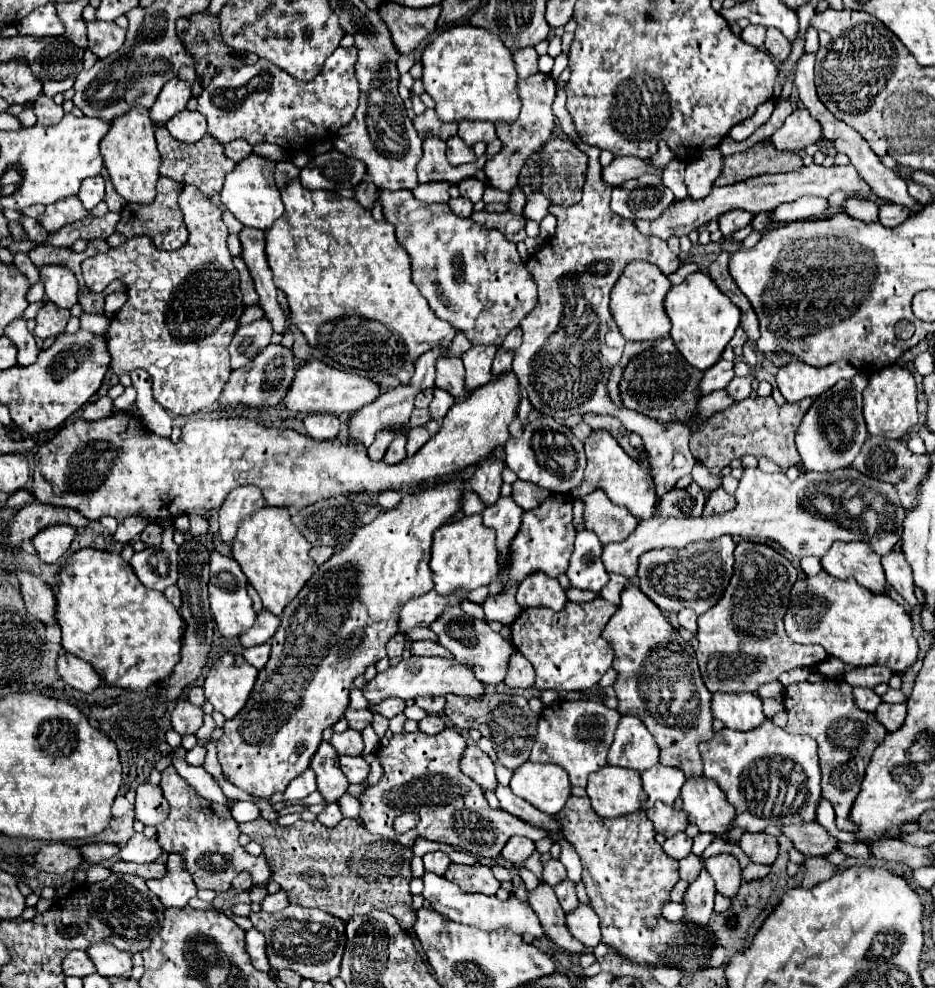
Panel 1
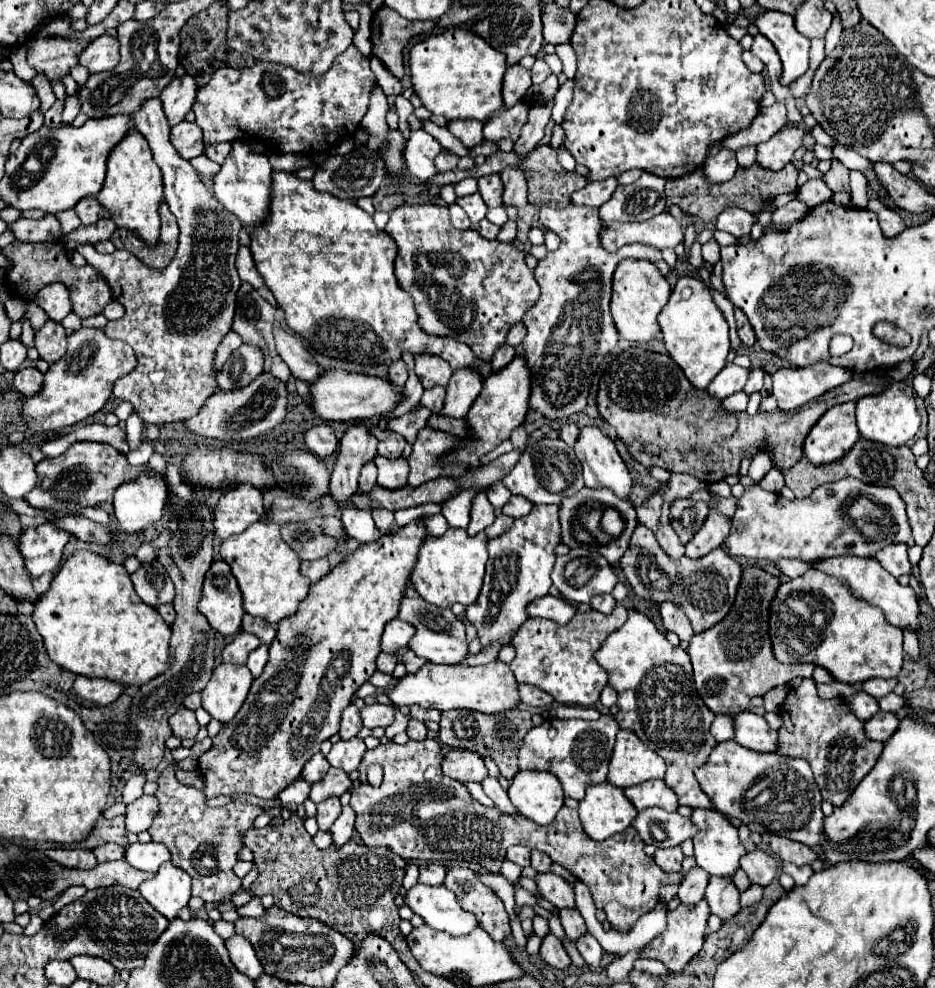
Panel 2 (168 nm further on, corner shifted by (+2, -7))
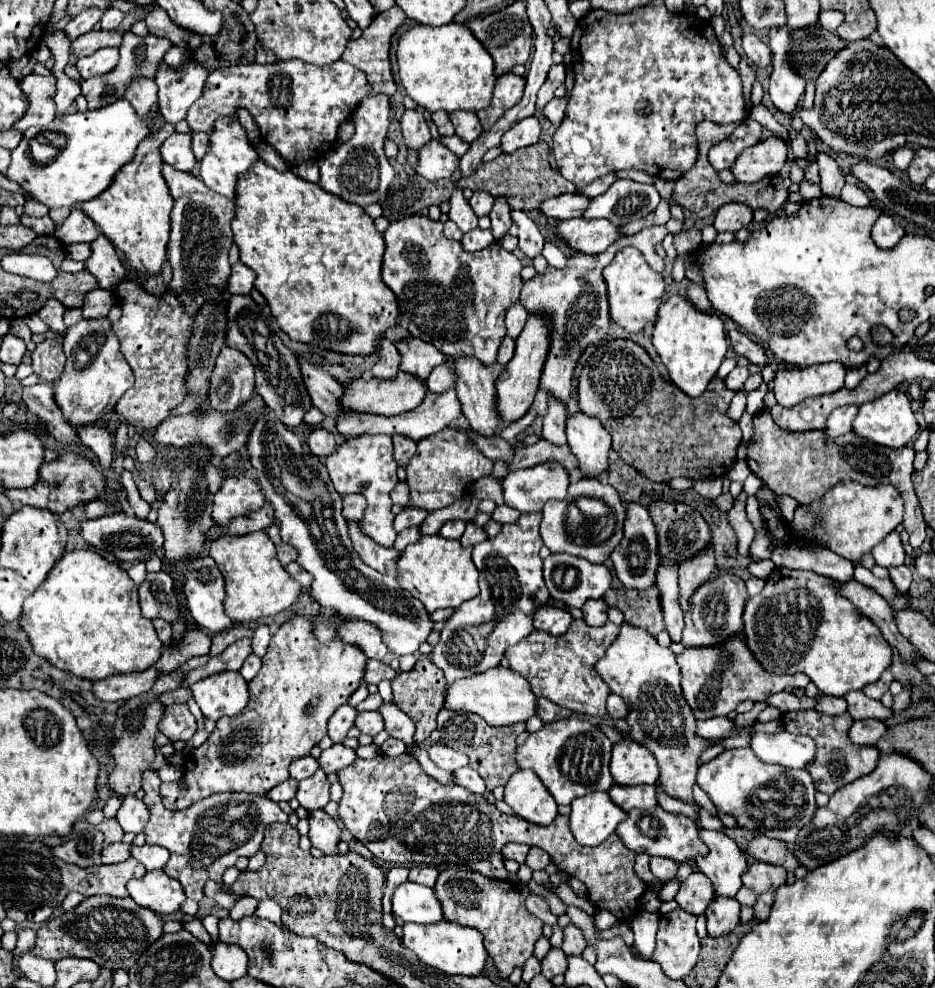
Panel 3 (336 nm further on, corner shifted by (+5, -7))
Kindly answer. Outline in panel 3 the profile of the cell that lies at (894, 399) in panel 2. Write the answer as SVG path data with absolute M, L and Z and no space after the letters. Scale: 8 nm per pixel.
M895 388L895 390L887 392L885 396L873 400L873 402L861 404L859 406L859 414L857 414L855 422L853 422L853 432L855 434L859 434L861 438L867 438L867 440L871 440L875 444L889 446L889 448L907 446L915 438L917 430L919 430L919 424L915 420L913 410L911 410L909 396L901 388Z

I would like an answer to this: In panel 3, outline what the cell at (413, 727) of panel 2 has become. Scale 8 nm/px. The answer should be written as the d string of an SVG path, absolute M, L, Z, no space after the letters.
M385 702L379 712L383 714L385 720L385 730L389 732L391 738L403 740L407 744L407 748L411 750L415 746L413 734L415 734L415 722L411 722L411 718L407 714L403 714L395 704Z

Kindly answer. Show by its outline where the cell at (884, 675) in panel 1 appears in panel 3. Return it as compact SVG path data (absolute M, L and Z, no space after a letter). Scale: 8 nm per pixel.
M885 670L881 678L877 680L877 682L873 682L873 684L867 684L867 688L863 688L863 692L865 692L869 698L879 700L879 698L887 692L887 688L889 688L893 680L894 677L891 672L889 670Z

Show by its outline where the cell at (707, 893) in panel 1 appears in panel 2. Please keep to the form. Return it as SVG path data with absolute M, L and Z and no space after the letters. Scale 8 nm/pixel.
M702 900L698 906L686 906L680 904L676 910L668 912L668 924L666 930L662 934L658 934L650 944L644 946L642 950L642 958L656 958L660 962L664 962L664 966L670 972L684 972L686 964L698 956L698 952L702 950L704 944L704 936L706 936L706 920L710 916L710 910L706 906L706 900Z

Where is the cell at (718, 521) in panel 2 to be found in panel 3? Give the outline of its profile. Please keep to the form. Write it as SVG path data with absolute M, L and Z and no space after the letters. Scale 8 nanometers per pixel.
M707 546L703 554L695 554L695 558L689 558L687 562L683 562L683 566L679 566L679 602L683 610L689 608L689 598L695 592L695 588L701 586L707 578L711 578L713 572L717 572L717 566L711 546Z

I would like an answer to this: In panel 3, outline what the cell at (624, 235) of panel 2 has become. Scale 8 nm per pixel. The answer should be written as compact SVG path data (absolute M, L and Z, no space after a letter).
M579 216L579 218L571 218L567 222L561 222L557 236L563 244L567 244L579 252L599 254L599 252L607 250L609 244L617 242L623 236L623 232L613 222L587 220L583 216Z

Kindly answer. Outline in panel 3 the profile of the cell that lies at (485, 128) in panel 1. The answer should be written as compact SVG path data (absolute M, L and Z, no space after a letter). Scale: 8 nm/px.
M455 112L449 118L451 118L453 126L455 126L455 134L459 138L463 138L465 142L473 142L483 132L477 114L471 114L471 112Z

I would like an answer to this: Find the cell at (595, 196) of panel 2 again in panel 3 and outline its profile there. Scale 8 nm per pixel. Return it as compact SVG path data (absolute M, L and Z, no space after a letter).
M573 192L573 194L561 194L561 196L555 196L555 198L549 198L547 202L541 204L539 210L545 216L569 220L569 218L583 216L583 210L587 210L587 202L591 202L589 196Z

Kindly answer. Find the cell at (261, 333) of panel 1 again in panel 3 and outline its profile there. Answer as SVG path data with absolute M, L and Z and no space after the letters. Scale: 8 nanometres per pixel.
M223 346L211 376L209 400L211 408L229 412L241 402L249 400L255 390L255 366L249 358L243 358L239 350Z

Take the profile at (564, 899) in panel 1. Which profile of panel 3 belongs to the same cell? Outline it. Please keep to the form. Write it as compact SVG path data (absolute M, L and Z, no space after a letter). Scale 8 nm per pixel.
M569 924L567 928L563 928L563 946L561 948L565 954L581 954L585 946L587 942L583 938L583 932L577 926Z

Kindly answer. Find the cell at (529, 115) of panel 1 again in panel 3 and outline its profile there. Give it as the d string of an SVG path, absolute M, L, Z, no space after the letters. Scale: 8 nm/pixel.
M477 190L469 198L469 204L471 204L471 208L475 210L477 216L487 216L491 212L491 208L493 208L493 200L495 198L491 198L491 194L483 194L483 190Z

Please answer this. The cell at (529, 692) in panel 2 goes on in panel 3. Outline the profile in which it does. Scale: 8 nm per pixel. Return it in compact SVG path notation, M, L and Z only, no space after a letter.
M537 698L537 716L543 722L555 722L555 720L563 718L563 708L561 706L555 706L547 698Z

